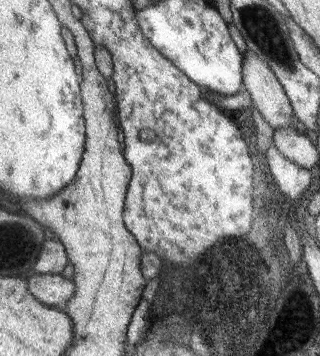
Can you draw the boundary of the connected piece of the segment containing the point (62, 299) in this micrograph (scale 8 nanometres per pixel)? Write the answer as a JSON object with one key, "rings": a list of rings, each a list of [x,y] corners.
{"rings":[[[36,273],[27,284],[31,295],[51,307],[61,308],[75,294],[75,283],[62,274]]]}

